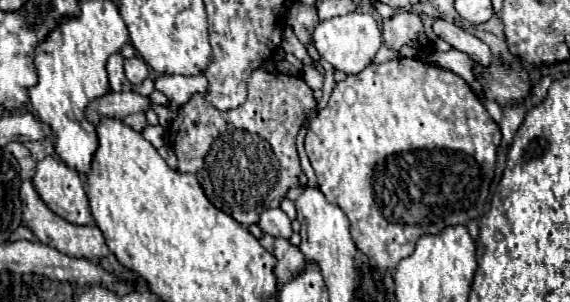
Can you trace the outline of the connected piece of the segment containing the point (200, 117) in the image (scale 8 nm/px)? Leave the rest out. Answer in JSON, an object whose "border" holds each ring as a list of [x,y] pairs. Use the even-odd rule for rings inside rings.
{"border":[[[256,69],[248,79],[246,103],[236,109],[218,111],[216,107],[208,105],[206,93],[192,95],[190,101],[178,109],[176,119],[168,127],[168,143],[178,157],[178,171],[194,173],[210,203],[248,227],[250,223],[258,221],[264,209],[278,207],[290,187],[300,187],[298,175],[302,169],[294,141],[310,109],[316,109],[316,101],[312,97],[312,89],[304,83],[302,77]]]}

